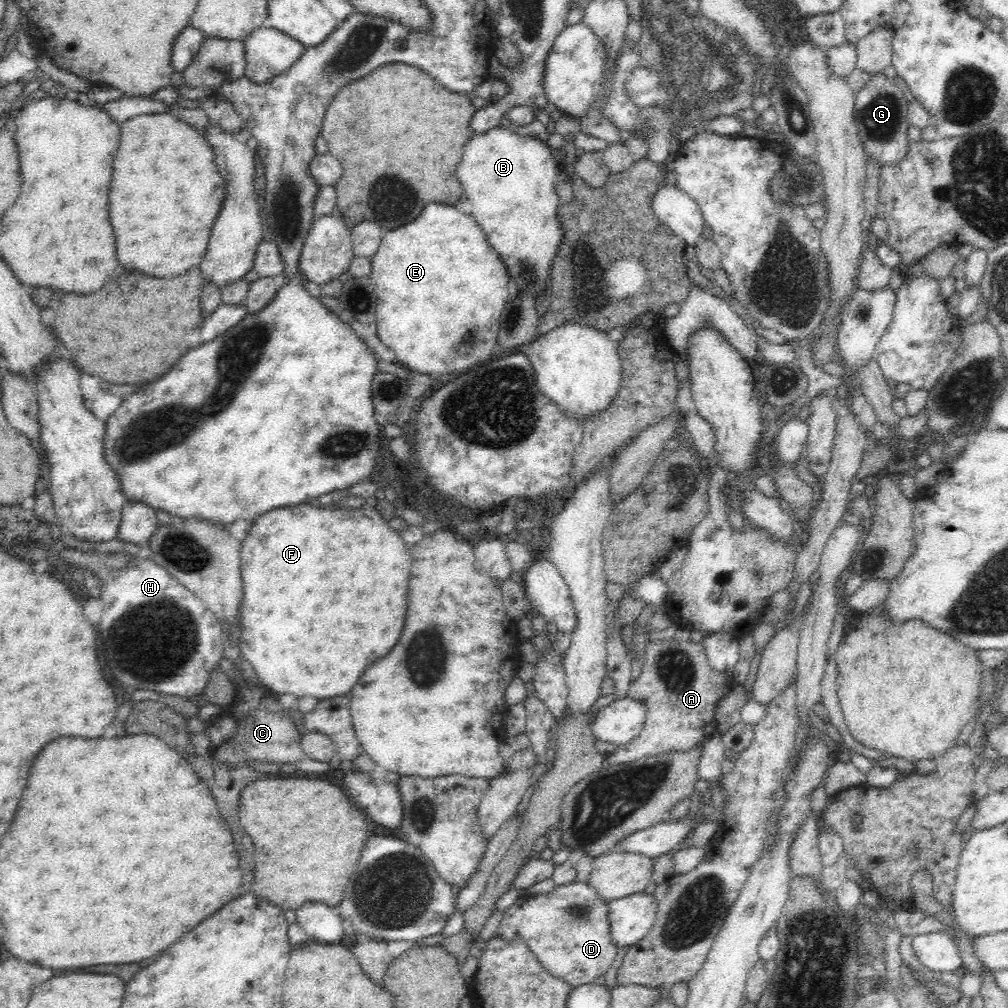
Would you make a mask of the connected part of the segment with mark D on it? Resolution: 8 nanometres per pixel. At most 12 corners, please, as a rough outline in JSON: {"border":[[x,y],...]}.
{"border":[[556,885],[503,911],[495,936],[524,942],[573,989],[616,962],[608,902]]}

